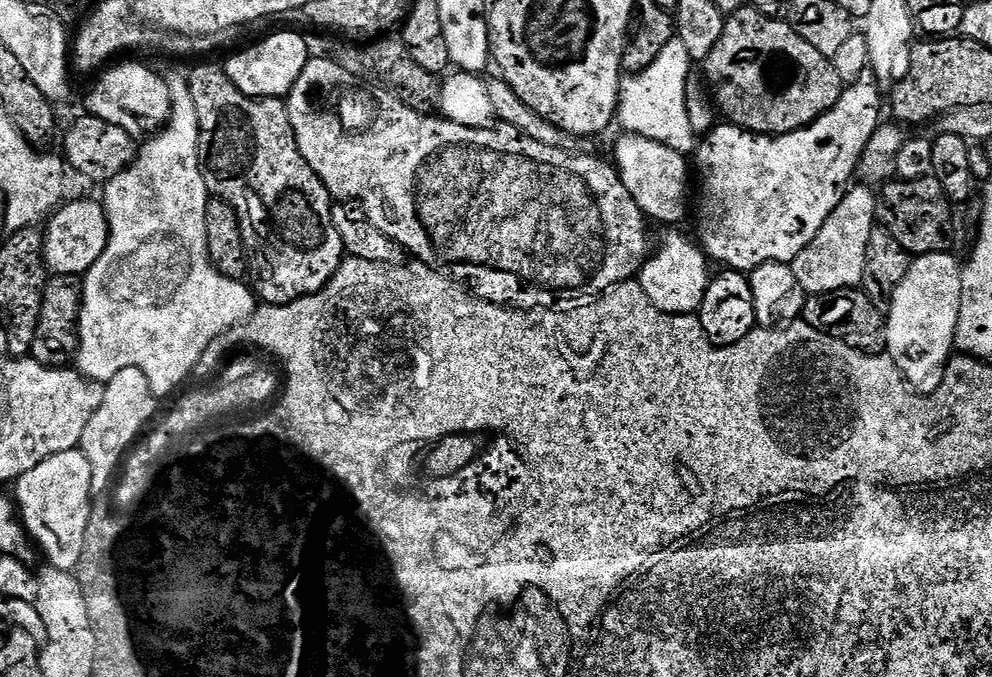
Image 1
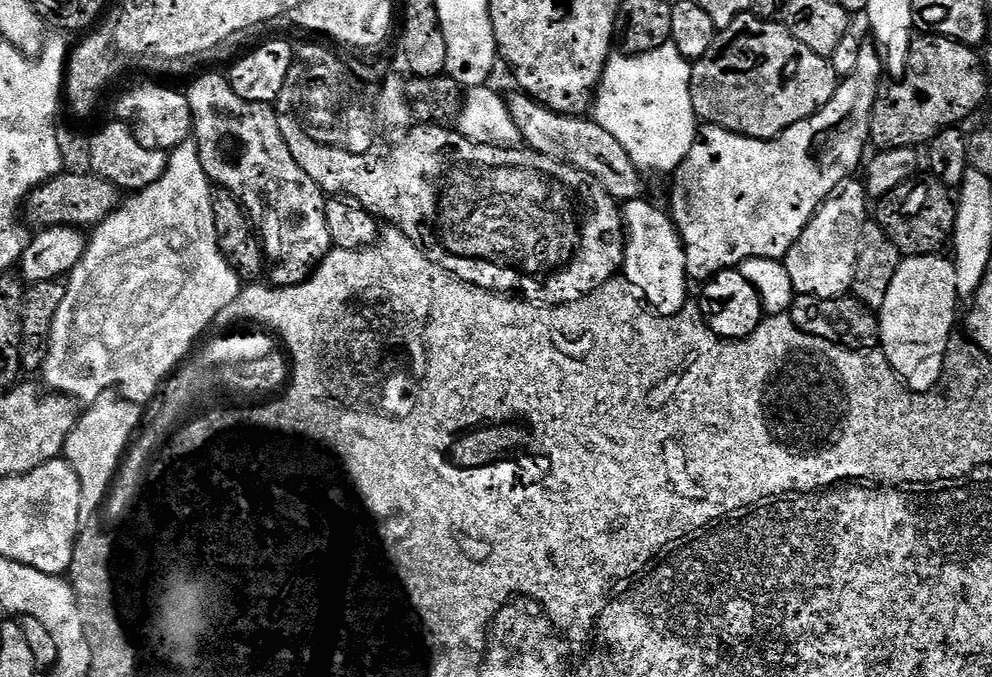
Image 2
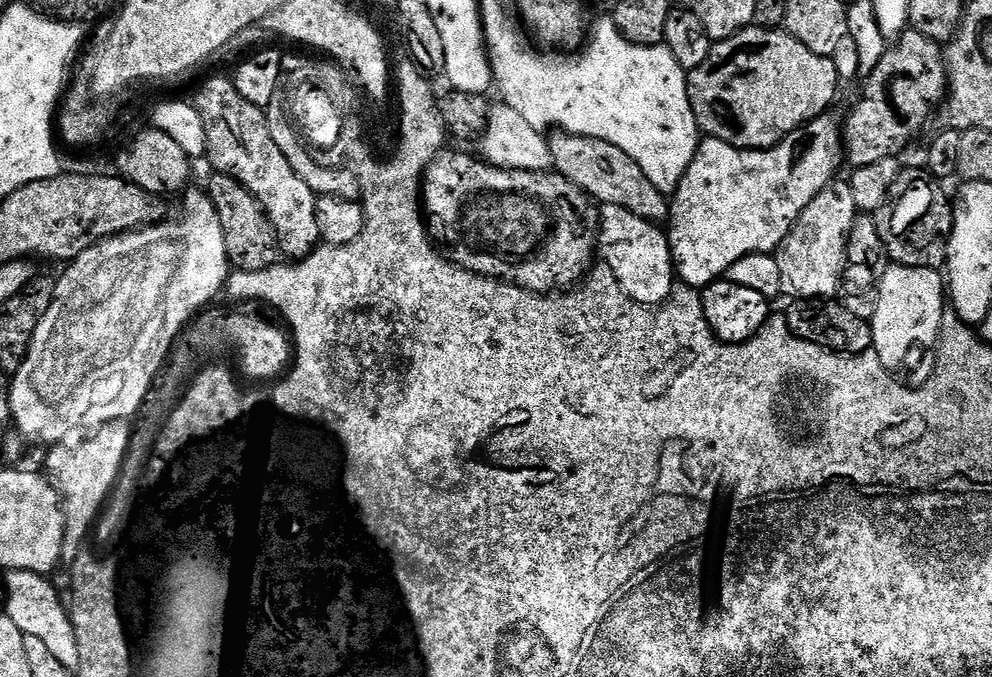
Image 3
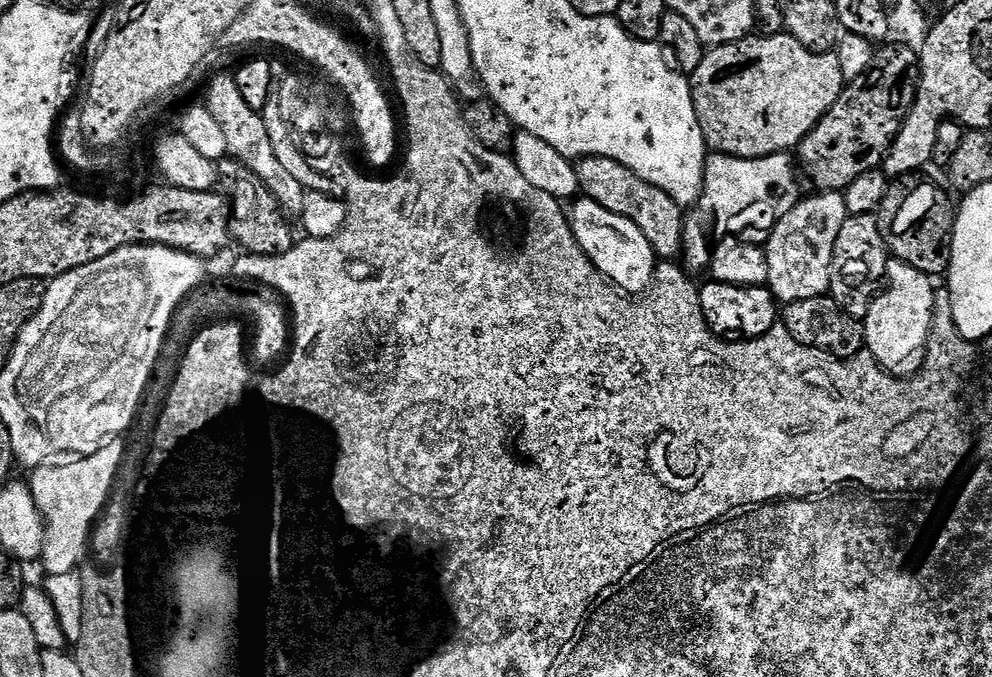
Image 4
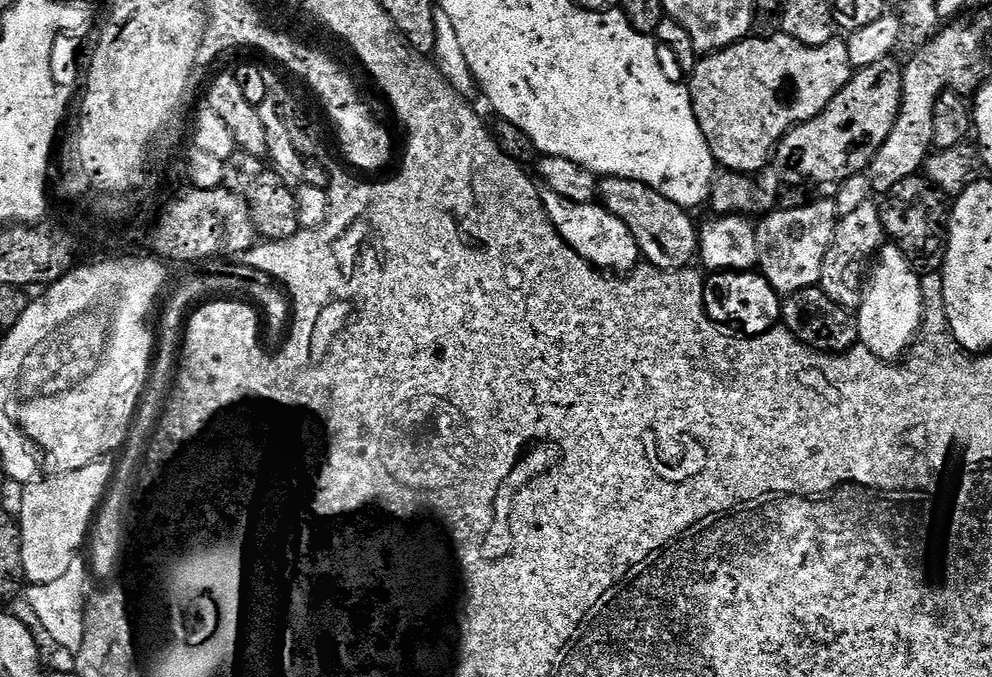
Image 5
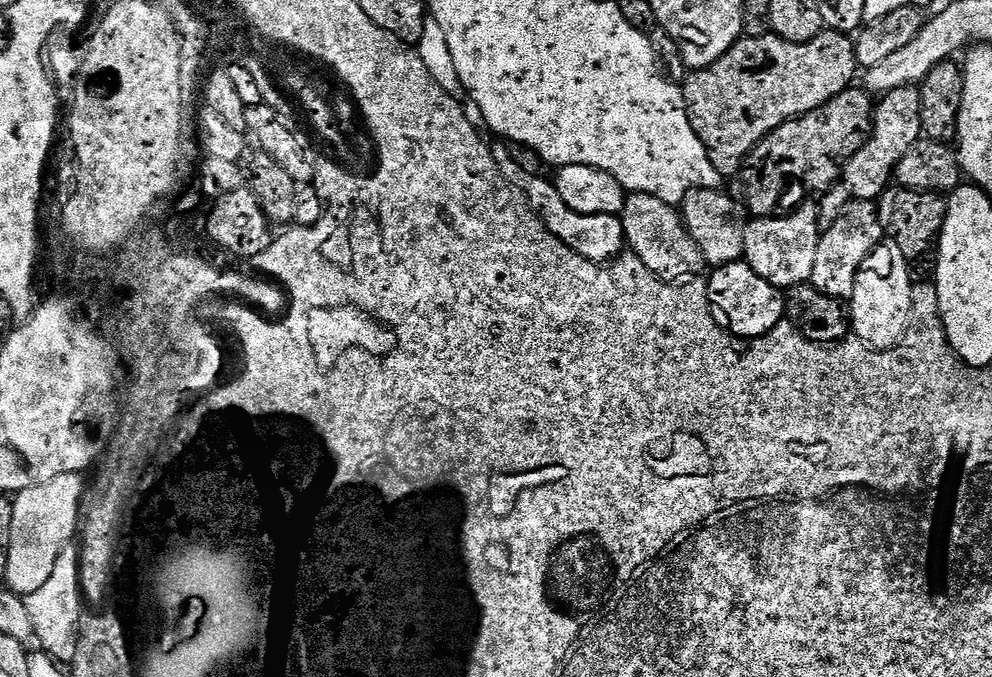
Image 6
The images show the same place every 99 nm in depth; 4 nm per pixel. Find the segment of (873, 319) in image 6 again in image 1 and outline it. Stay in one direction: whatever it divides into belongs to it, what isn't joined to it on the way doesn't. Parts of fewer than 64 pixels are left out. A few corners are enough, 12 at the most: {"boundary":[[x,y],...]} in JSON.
{"boundary":[[915,257],[886,309],[887,355],[920,394],[954,352],[962,264]]}

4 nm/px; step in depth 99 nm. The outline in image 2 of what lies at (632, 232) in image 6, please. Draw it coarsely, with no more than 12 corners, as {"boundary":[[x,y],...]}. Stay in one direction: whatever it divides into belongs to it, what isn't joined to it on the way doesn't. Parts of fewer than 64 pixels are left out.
{"boundary":[[519,90],[510,118],[531,151],[590,174],[617,202],[641,169],[610,130]]}

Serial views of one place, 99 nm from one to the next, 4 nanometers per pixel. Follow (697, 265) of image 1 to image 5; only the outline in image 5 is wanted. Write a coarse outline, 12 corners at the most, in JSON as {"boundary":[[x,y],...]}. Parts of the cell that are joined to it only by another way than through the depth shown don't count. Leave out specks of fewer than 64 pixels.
{"boundary":[[547,190],[556,233],[593,268],[627,274],[641,263],[626,222],[599,203]]}

